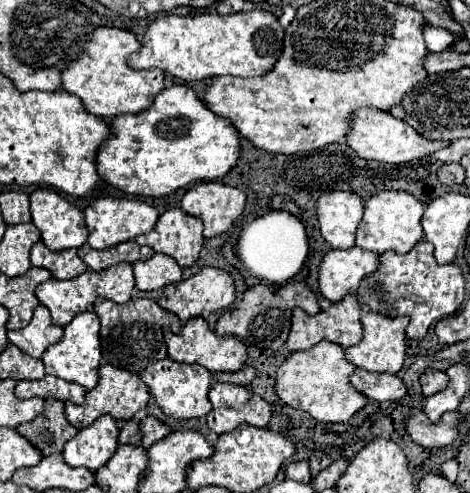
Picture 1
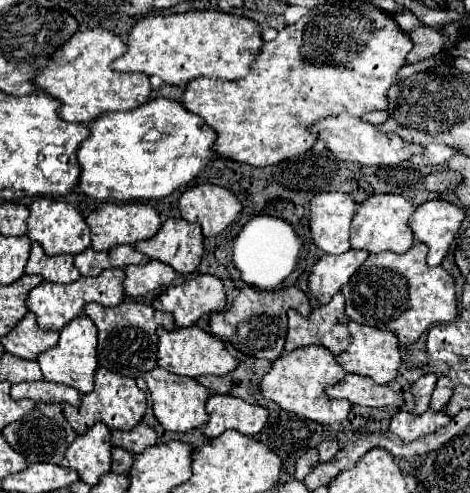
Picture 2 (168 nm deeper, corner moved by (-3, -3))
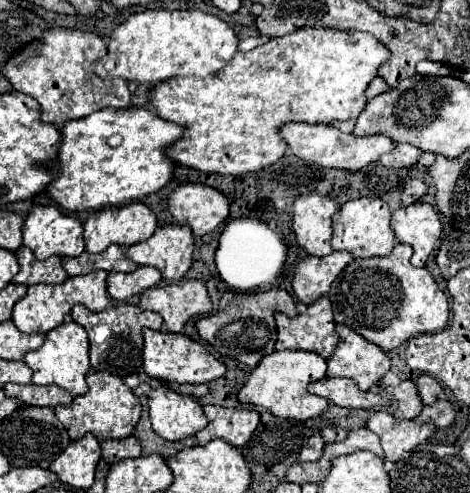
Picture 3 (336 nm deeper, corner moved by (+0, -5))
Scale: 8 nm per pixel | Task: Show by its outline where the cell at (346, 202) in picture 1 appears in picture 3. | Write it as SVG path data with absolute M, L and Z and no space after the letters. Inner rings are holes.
M319 193L299 195L293 203L293 231L295 241L309 255L331 253L331 215L339 209L335 201Z

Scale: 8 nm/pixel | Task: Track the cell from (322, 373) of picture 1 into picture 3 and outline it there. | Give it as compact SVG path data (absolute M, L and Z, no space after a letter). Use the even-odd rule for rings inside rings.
M273 351L259 361L259 365L251 371L247 381L237 393L239 403L265 407L271 415L281 419L311 419L321 415L327 409L327 401L323 397L307 393L307 385L319 381L327 375L327 363L323 357L309 351Z

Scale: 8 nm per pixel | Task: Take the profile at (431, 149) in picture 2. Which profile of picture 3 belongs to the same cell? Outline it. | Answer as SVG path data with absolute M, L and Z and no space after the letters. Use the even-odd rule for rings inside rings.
M395 143L395 149L391 153L385 153L383 157L379 157L379 163L385 165L385 167L395 167L395 169L401 169L401 167L411 167L417 163L417 157L421 155L423 151L419 151L417 147L413 145L407 145L407 143Z

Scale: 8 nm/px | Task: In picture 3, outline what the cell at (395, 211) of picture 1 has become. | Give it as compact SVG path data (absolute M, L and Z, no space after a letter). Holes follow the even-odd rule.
M361 197L351 199L339 207L333 217L333 251L349 251L353 257L381 257L395 247L395 233L391 229L391 209L381 199Z

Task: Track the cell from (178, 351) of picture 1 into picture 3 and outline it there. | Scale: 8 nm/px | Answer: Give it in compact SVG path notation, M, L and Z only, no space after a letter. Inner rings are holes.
M143 329L143 371L165 383L209 383L225 373L225 365L219 363L203 345L195 343L187 335L175 335L167 331Z

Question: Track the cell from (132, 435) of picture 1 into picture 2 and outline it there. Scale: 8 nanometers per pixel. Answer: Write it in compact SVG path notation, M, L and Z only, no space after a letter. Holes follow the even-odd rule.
M122 447L112 449L112 471L114 473L128 473L134 463L134 455Z

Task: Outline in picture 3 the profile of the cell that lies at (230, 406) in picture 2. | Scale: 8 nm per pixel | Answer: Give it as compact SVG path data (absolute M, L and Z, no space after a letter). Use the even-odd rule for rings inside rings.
M205 405L203 411L209 423L195 435L199 445L207 445L211 439L223 439L233 447L243 447L259 425L259 413L251 409L225 409L217 405Z

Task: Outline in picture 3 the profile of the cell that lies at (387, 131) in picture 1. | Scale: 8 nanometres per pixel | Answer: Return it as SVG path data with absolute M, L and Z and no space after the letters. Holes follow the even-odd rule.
M285 123L279 129L281 139L287 143L291 153L303 161L321 165L321 167L333 167L333 169L347 169L357 171L373 161L377 161L383 153L389 153L393 149L393 141L383 135L369 135L369 137L355 137L345 135L339 129L325 125L325 123Z

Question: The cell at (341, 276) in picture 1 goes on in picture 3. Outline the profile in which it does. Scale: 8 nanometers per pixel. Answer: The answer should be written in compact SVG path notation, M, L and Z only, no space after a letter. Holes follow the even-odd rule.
M333 251L325 257L305 257L297 263L293 273L293 293L295 297L309 305L321 295L329 293L335 277L353 261L353 255L347 251Z

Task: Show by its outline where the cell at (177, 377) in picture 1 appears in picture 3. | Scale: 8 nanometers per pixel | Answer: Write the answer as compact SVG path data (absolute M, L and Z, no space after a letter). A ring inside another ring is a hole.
M161 383L149 393L149 417L155 433L167 441L181 441L207 425L201 405L193 397L179 395Z

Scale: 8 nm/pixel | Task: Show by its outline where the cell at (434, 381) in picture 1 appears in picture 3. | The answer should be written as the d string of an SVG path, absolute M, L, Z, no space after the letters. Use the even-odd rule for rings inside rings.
M411 379L401 381L395 387L387 387L387 385L383 385L383 387L397 401L397 409L393 413L397 419L415 419L421 413L423 403L421 403L421 399L417 395L417 387Z

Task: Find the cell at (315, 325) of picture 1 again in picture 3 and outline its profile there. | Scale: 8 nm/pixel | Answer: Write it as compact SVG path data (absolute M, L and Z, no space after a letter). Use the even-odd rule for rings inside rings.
M325 295L311 303L305 313L293 319L283 313L275 313L275 323L277 323L277 341L275 341L277 351L303 349L319 353L323 359L329 359L339 343L339 337L335 333L331 301Z

